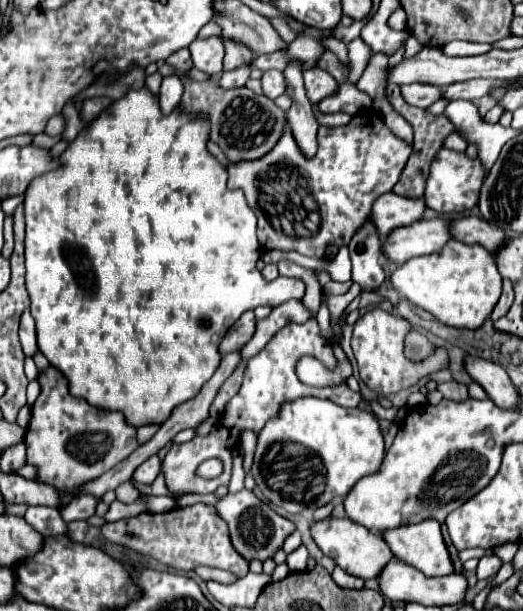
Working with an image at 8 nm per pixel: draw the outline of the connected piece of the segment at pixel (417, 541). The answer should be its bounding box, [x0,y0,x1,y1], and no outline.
[383,520,455,576]

